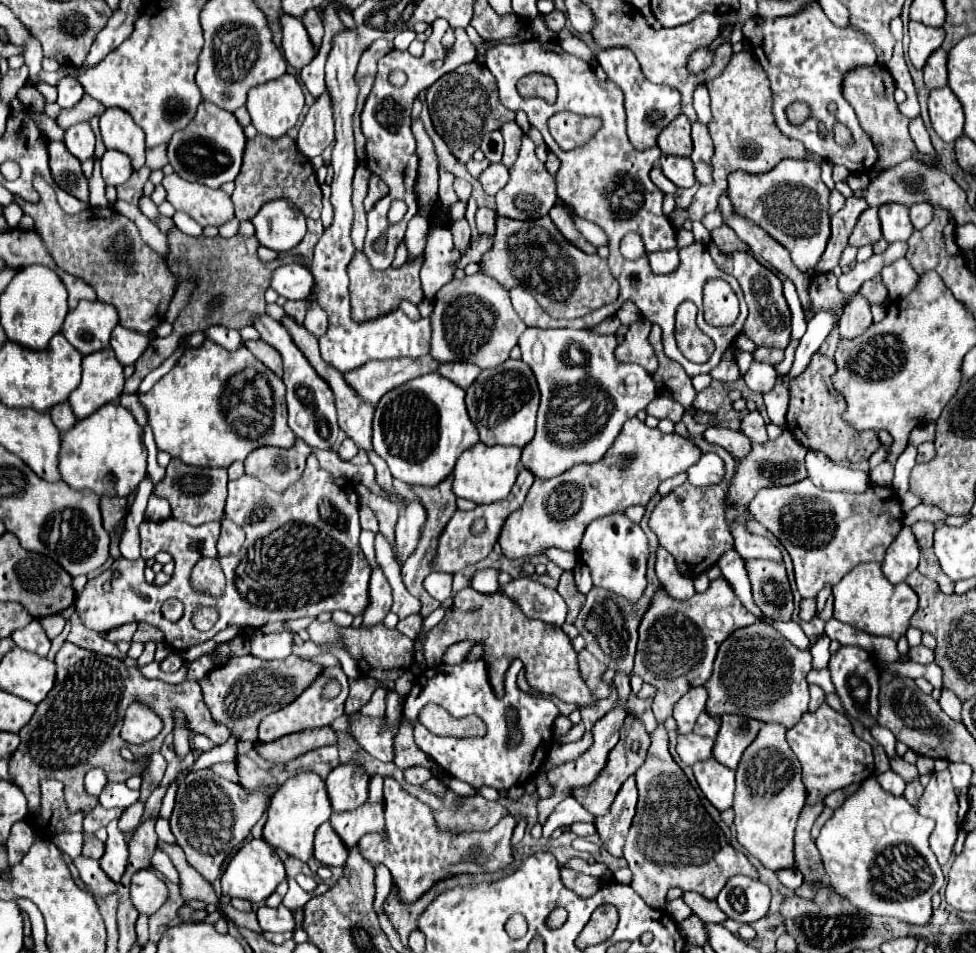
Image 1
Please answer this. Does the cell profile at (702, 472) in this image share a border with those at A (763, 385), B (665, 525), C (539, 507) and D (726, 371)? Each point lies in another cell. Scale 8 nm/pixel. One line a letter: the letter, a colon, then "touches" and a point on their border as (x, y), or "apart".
A: apart
B: touches (723, 471)
C: touches (694, 463)
D: apart

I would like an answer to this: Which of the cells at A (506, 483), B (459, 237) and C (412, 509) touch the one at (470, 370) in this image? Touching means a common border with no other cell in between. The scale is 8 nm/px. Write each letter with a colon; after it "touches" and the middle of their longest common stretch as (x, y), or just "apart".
A: apart
B: apart
C: apart

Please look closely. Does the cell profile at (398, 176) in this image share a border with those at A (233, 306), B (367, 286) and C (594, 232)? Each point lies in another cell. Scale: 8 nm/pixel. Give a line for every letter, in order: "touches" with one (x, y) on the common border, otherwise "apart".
A: apart
B: touches (370, 263)
C: apart

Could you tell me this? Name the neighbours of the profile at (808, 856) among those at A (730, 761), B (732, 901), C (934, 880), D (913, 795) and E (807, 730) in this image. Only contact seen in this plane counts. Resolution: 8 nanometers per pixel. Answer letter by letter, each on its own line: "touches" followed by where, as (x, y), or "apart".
A: apart
B: apart
C: touches (820, 858)
D: apart
E: touches (813, 804)

